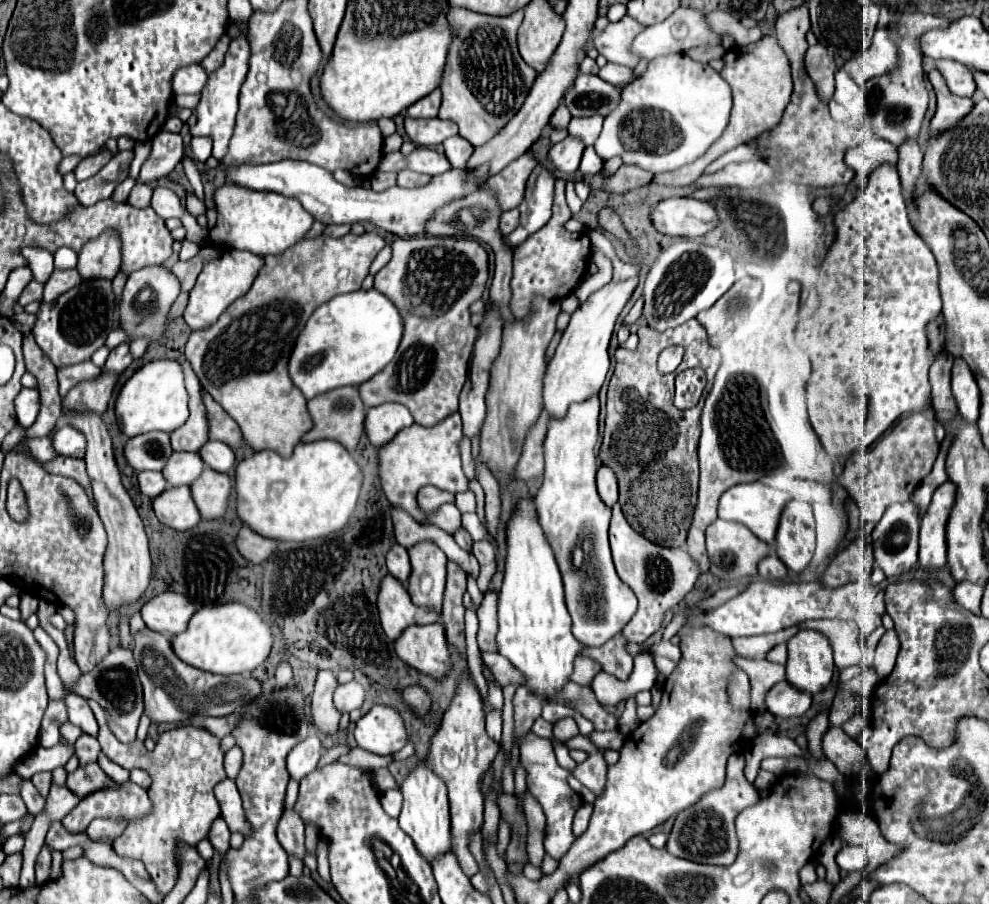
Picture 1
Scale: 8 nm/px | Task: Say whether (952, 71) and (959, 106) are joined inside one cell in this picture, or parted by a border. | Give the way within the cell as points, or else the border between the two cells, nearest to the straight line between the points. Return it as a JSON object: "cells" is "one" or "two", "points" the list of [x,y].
{"cells":"two","points":[[925,73],[932,71],[934,68],[938,69],[943,74],[949,89],[955,95],[974,98]]}

